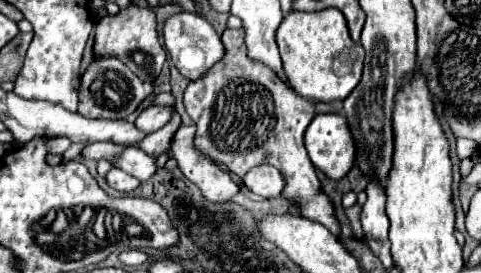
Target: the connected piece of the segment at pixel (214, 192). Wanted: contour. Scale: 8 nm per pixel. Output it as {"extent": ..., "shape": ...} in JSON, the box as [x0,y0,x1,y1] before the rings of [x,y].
{"extent":[171,125,239,205],"shape":[[[181,125],[171,141],[173,157],[177,159],[181,173],[201,189],[205,201],[217,205],[233,201],[239,193],[237,183],[231,179],[229,173],[221,171],[215,163],[211,163],[207,155],[193,149],[193,137],[195,125]]]}

